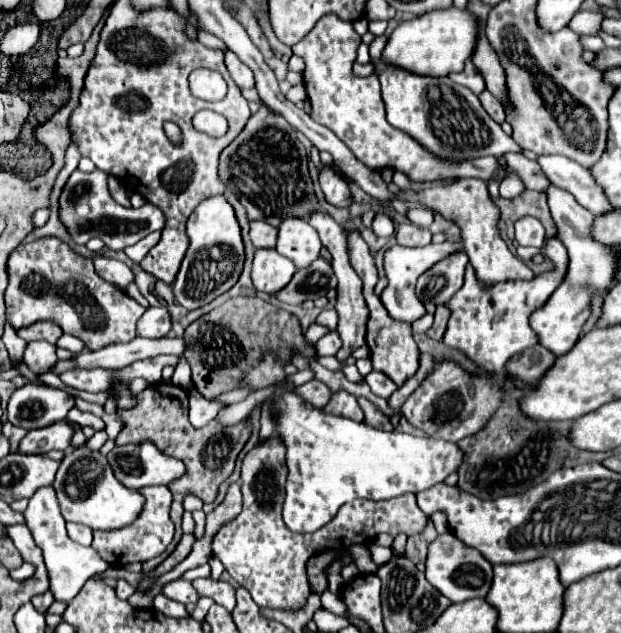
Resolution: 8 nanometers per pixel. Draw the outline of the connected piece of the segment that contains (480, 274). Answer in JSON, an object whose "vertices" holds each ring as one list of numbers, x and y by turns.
{"vertices":[[460,179,456,183,450,185,440,185,436,183,434,187,420,191,420,193,398,193,398,199,404,201,418,201,428,205,430,209,438,211,444,219,454,221,460,229,462,229,462,243,464,243,464,251,474,267,474,273,478,277,478,281,482,283,482,287,492,287,496,283,502,281,512,281,512,279,532,279,534,273,532,269,518,259,516,255,510,253,508,245,502,241,500,233,498,233,498,207,492,203,490,195,488,195,488,187,482,179]]}

